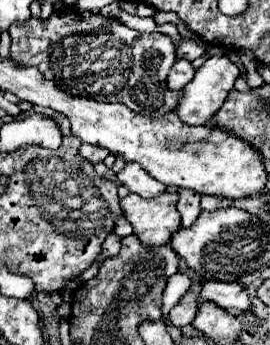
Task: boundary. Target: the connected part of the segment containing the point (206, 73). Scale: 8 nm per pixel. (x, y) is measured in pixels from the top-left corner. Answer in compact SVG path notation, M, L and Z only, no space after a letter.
M214 55L210 57L194 75L194 79L184 87L184 95L178 103L176 113L180 115L180 119L184 119L184 123L196 125L196 123L208 123L210 117L218 111L218 107L222 107L228 91L234 87L236 77L240 75L238 65L232 63L232 59L228 55Z

